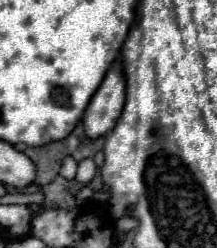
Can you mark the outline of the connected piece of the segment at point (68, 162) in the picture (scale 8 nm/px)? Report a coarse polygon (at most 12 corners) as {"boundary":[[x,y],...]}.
{"boundary":[[72,156],[62,162],[60,175],[66,180],[75,179],[77,163]]}

